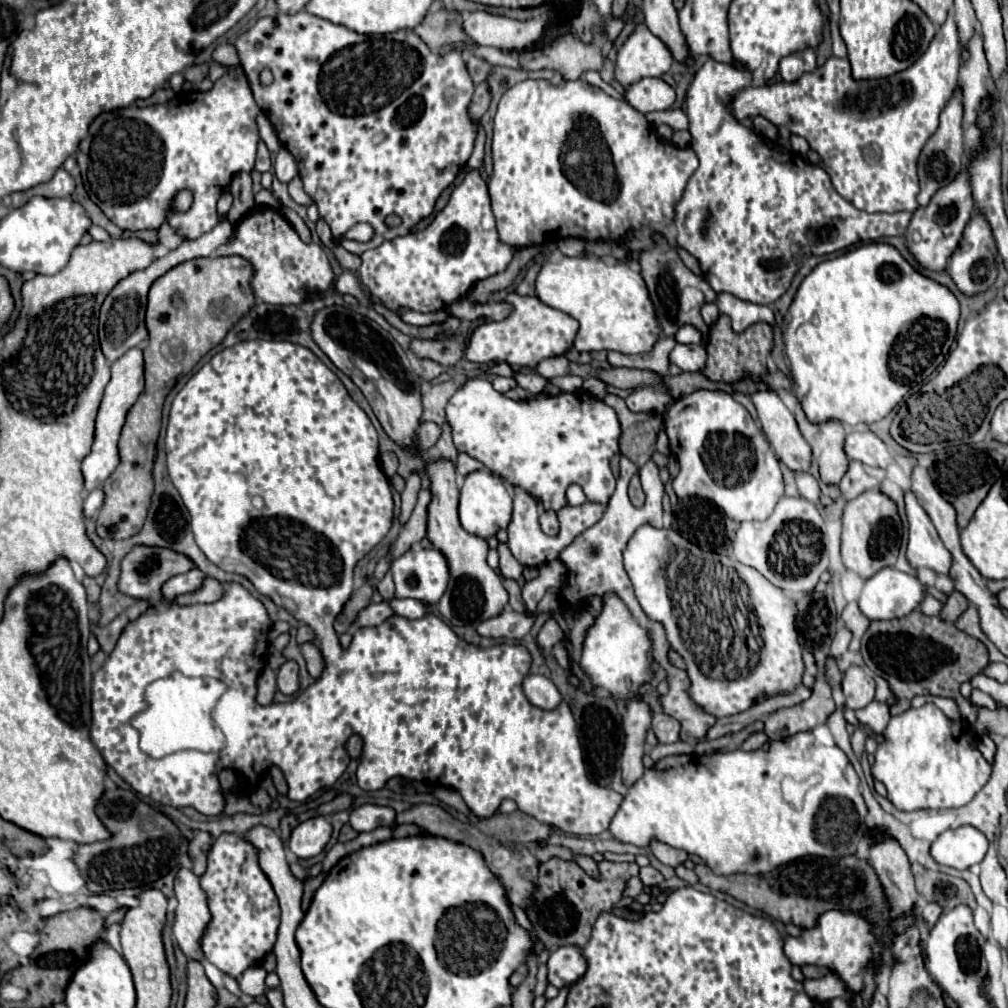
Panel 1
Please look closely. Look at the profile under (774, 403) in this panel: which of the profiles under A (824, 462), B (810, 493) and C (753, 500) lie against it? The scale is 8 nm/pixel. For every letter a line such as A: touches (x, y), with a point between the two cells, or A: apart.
A: touches (803, 436)
B: touches (802, 469)
C: touches (767, 441)

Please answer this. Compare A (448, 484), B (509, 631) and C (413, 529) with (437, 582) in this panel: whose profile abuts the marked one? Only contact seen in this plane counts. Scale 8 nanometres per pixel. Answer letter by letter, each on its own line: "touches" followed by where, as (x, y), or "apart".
A: touches (449, 572)
B: apart
C: touches (399, 556)

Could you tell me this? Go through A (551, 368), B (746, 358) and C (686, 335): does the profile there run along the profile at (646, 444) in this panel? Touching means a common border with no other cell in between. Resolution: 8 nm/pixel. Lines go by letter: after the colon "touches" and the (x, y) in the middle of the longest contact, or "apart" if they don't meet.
A: apart
B: apart
C: apart

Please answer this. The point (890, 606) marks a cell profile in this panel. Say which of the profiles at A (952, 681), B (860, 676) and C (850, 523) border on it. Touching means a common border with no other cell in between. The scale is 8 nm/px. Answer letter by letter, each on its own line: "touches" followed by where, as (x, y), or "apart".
A: touches (894, 618)
B: apart
C: touches (879, 570)

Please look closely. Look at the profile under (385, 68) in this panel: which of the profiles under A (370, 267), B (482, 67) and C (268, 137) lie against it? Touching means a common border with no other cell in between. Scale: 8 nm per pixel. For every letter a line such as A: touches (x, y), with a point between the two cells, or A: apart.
A: touches (382, 242)
B: touches (468, 72)
C: touches (273, 127)

